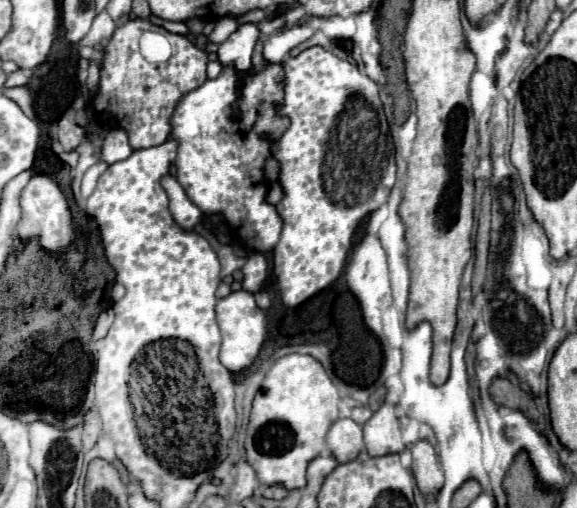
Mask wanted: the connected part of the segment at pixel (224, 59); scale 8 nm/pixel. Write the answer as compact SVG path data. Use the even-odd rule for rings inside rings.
M244 24L240 26L226 42L218 48L218 60L222 66L234 64L240 74L246 74L252 66L252 50L256 40L260 38L260 32L256 24Z

